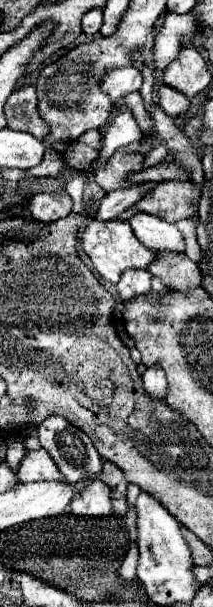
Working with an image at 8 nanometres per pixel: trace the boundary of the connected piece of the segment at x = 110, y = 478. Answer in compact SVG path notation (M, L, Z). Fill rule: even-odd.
M104 460L104 470L102 474L98 476L104 484L110 486L112 490L112 508L114 508L114 514L118 516L126 516L126 490L128 490L128 482L122 474L122 470L114 464L114 462L108 462Z

